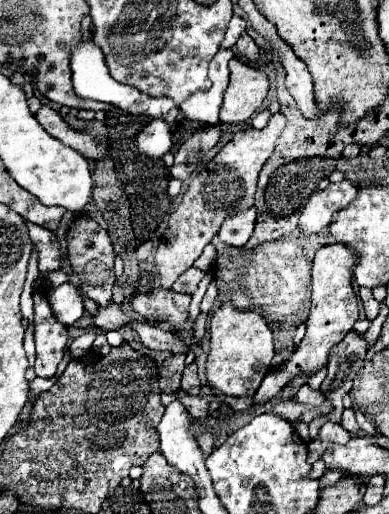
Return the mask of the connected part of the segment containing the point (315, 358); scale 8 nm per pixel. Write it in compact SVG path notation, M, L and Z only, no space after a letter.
M328 244L316 252L314 266L312 266L312 288L314 288L312 308L310 308L310 318L306 322L306 328L308 328L306 336L302 338L294 354L288 358L288 362L284 362L282 366L266 374L266 378L262 380L260 388L254 394L254 408L276 398L294 376L300 376L300 374L314 376L318 370L322 370L328 362L332 346L336 346L352 330L352 326L358 320L358 298L352 288L354 264L356 264L356 254L346 244Z

